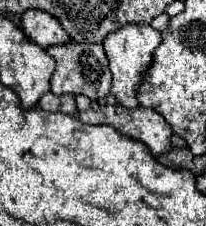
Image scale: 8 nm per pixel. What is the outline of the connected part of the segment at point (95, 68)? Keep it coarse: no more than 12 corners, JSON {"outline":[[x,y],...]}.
{"outline":[[66,43],[56,61],[54,95],[102,101],[112,73],[102,45]]}

